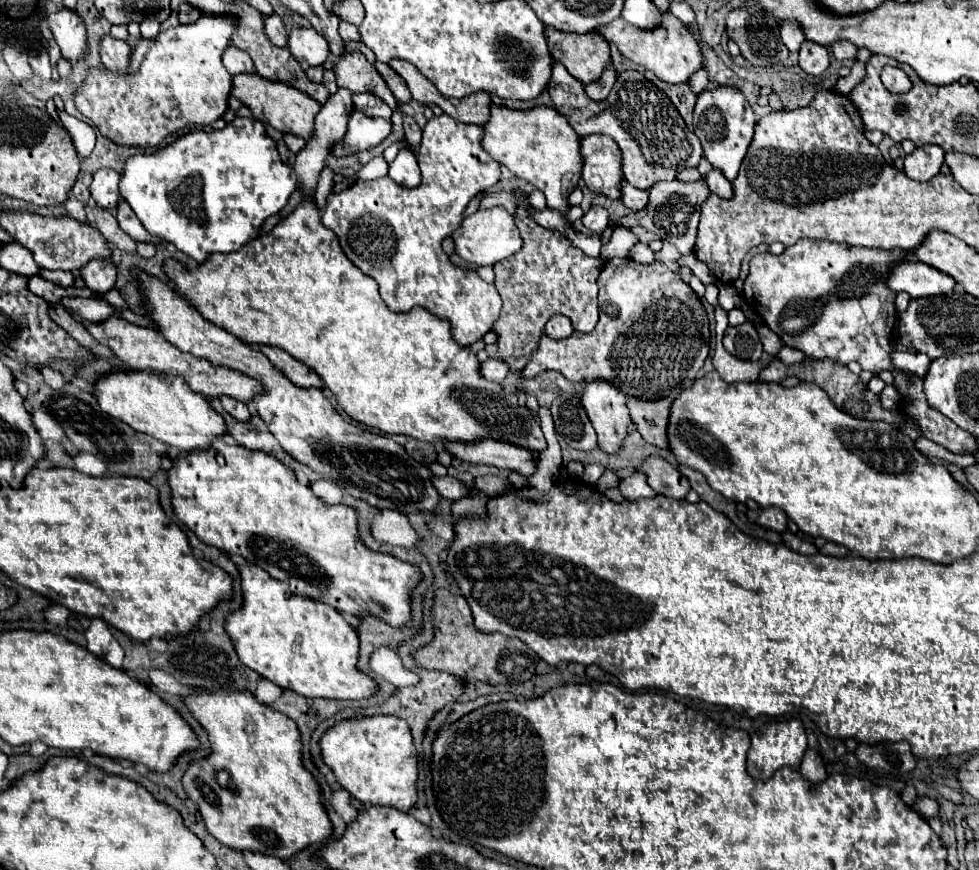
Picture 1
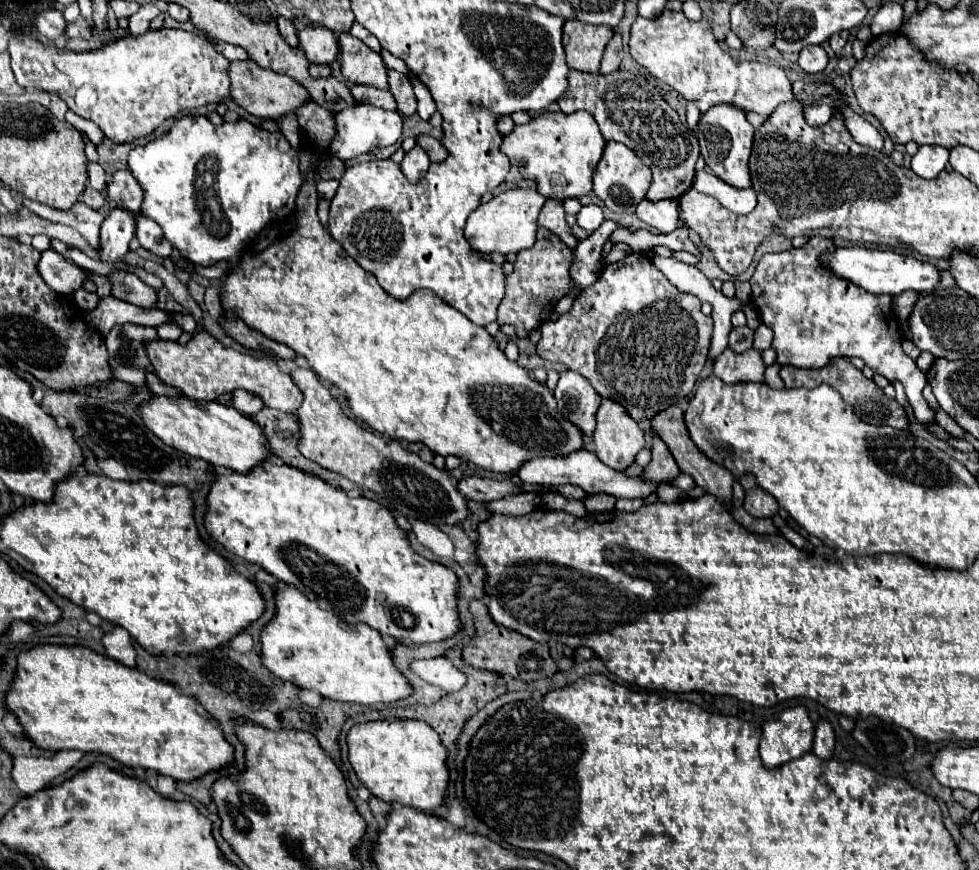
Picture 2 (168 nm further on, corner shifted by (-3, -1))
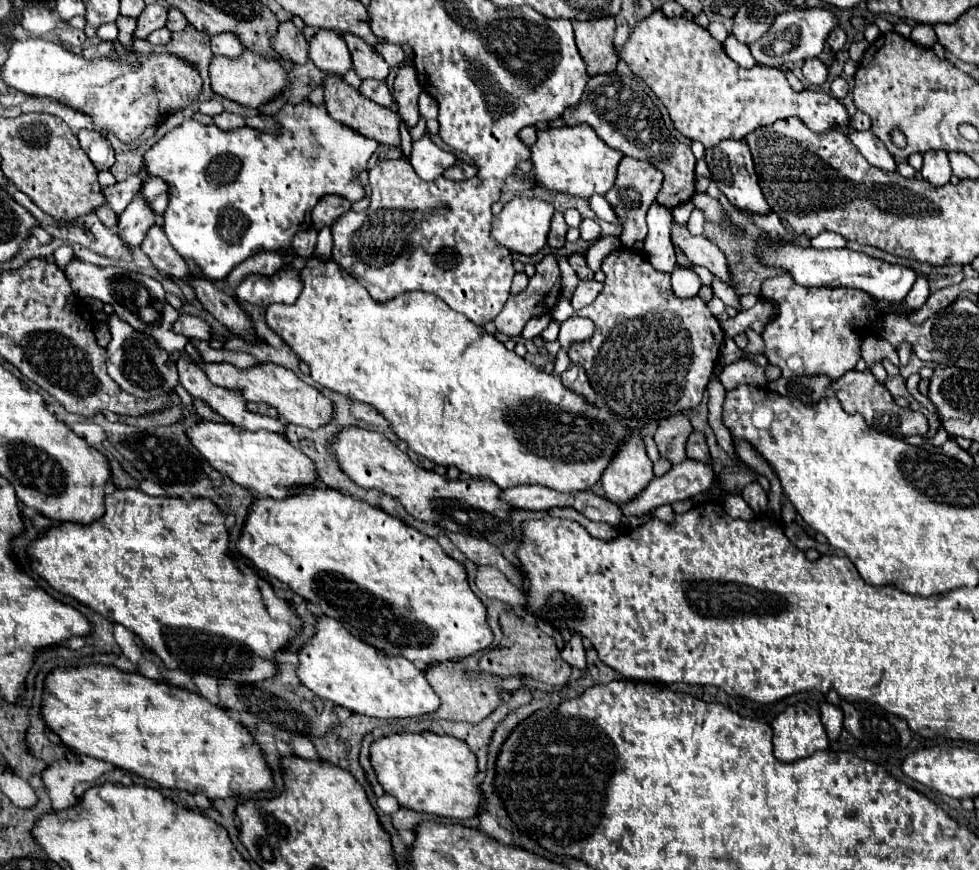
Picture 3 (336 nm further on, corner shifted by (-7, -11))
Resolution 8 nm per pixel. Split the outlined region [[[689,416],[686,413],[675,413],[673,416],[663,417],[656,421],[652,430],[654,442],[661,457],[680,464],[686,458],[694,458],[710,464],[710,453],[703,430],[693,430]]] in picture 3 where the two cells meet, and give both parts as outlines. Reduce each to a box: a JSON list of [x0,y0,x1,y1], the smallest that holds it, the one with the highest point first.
[[652,413,693,465],[686,430,710,464]]

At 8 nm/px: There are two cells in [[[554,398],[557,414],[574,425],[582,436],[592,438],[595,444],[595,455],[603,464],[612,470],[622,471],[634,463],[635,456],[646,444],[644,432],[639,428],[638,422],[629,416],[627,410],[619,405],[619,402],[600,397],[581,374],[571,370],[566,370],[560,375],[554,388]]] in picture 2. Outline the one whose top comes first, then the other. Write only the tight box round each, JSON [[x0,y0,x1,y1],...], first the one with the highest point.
[[554,370,602,439],[592,398,646,470]]

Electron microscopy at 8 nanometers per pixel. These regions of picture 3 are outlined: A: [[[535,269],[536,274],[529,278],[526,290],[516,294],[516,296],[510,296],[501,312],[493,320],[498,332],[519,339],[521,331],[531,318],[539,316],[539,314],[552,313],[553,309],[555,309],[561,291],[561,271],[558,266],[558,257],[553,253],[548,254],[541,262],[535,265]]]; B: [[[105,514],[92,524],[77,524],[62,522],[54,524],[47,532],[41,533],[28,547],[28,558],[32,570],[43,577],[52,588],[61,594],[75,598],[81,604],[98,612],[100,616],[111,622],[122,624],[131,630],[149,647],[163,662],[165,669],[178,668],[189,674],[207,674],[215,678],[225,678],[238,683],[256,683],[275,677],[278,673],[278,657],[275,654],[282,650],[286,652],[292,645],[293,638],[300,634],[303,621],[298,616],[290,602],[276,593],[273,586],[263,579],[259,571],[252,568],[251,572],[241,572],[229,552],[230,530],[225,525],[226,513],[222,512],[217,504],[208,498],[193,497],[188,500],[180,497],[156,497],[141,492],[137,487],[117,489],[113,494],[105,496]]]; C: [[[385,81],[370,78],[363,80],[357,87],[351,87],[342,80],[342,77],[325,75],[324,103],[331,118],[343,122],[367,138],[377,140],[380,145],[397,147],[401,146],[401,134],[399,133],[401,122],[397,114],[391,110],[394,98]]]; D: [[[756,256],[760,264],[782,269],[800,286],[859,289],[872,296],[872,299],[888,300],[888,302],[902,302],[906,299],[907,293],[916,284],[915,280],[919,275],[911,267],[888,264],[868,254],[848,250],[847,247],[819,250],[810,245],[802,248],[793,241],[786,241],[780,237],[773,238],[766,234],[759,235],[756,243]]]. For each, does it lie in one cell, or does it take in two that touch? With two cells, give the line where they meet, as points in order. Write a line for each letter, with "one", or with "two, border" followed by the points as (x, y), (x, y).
A: one
B: one
C: two, border (357, 87), (357, 90), (369, 99), (380, 105), (390, 107)
D: one

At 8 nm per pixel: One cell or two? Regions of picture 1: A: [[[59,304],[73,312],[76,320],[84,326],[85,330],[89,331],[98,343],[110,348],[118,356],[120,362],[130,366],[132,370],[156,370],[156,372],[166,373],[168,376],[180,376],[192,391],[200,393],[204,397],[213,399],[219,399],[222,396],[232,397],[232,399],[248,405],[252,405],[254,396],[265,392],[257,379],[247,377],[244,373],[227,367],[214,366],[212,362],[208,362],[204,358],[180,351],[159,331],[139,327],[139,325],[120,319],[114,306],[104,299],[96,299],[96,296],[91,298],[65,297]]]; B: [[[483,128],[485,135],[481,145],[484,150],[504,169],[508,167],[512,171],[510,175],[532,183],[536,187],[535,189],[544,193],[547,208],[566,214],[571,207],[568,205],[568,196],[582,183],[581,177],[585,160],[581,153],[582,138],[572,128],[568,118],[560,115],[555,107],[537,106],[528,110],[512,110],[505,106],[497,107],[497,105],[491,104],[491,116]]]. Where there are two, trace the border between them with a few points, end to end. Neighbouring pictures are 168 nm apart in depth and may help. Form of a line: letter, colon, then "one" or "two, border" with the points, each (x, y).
A: two, border (76, 316), (89, 321), (102, 321), (110, 316), (116, 316)
B: one

